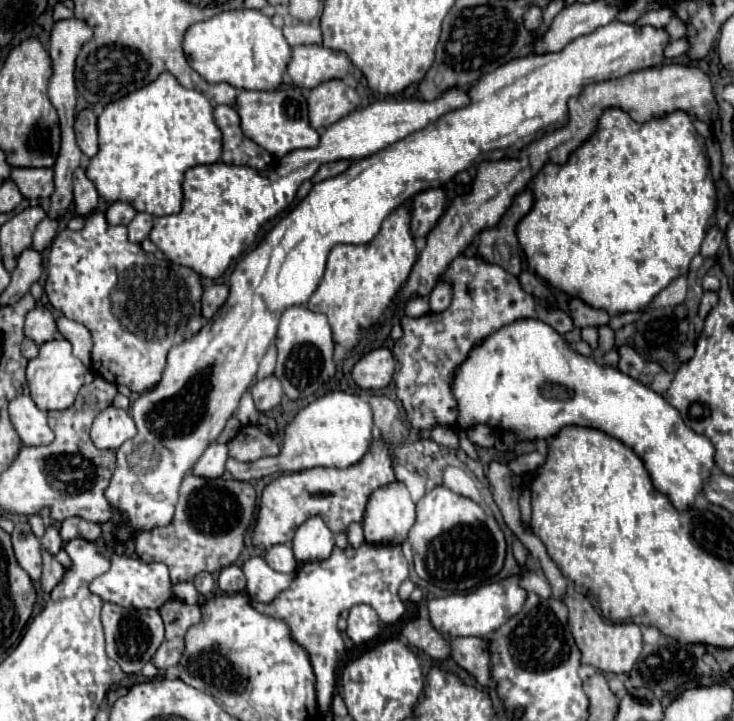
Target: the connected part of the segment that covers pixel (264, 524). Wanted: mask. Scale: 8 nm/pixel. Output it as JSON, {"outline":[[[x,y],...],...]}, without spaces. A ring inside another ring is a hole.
{"outline":[[[378,438],[374,440],[374,448],[370,448],[368,454],[350,468],[312,468],[296,474],[278,476],[262,492],[256,524],[252,530],[252,542],[254,546],[262,548],[288,544],[292,542],[294,528],[304,524],[308,516],[324,518],[326,526],[334,534],[338,534],[340,530],[348,530],[350,522],[362,522],[368,496],[376,488],[394,480],[396,476],[392,470],[392,452]]]}

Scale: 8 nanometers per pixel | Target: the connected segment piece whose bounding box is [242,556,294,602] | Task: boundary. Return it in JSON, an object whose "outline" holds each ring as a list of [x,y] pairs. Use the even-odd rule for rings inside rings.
{"outline":[[[260,556],[246,560],[242,570],[248,580],[248,594],[250,598],[256,598],[256,602],[272,602],[272,598],[286,590],[294,580],[294,574],[272,570]]]}

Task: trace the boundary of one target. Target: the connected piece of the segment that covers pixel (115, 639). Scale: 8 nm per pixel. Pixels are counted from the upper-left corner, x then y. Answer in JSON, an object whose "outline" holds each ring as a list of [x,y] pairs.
{"outline":[[[104,604],[102,624],[106,636],[106,654],[120,664],[126,674],[138,674],[146,662],[152,660],[164,640],[164,624],[158,610],[122,608],[118,604]]]}

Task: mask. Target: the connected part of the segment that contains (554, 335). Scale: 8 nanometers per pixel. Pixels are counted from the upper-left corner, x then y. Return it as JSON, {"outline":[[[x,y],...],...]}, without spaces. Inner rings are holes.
{"outline":[[[516,320],[514,324],[504,326],[504,330],[496,330],[492,338],[484,338],[484,342],[480,342],[480,346],[468,354],[468,362],[456,370],[452,394],[456,394],[456,404],[460,406],[460,418],[456,424],[462,430],[476,424],[488,424],[494,432],[512,432],[516,440],[548,440],[564,426],[586,426],[606,432],[634,450],[634,454],[644,462],[656,490],[668,496],[678,510],[692,506],[714,466],[712,442],[688,428],[678,410],[672,408],[660,394],[616,370],[614,366],[596,364],[594,358],[578,354],[566,344],[562,334],[540,320]]]}

